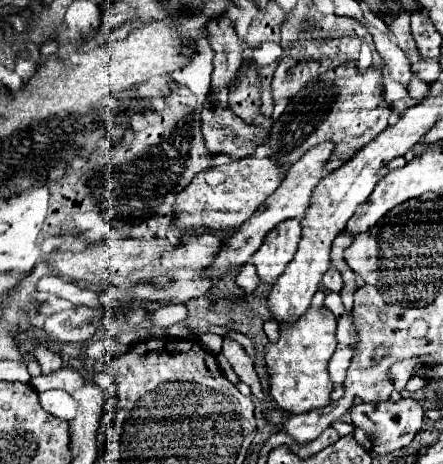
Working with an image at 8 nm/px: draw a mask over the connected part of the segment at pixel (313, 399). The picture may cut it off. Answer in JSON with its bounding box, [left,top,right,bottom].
[265,306,337,414]

